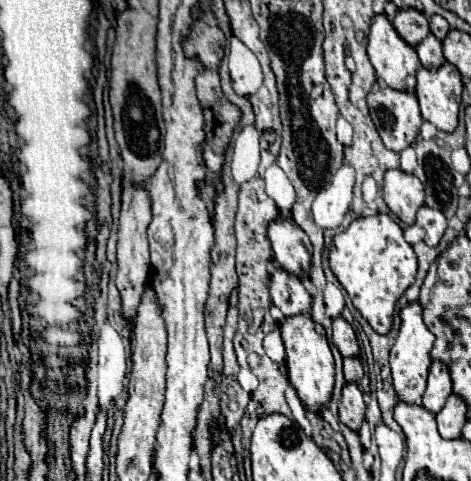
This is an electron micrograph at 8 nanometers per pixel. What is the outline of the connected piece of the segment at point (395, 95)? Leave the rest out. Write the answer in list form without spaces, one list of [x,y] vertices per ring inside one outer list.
[[[375,86],[367,94],[367,104],[379,136],[389,150],[401,152],[405,146],[413,144],[423,122],[419,100],[413,92]]]

